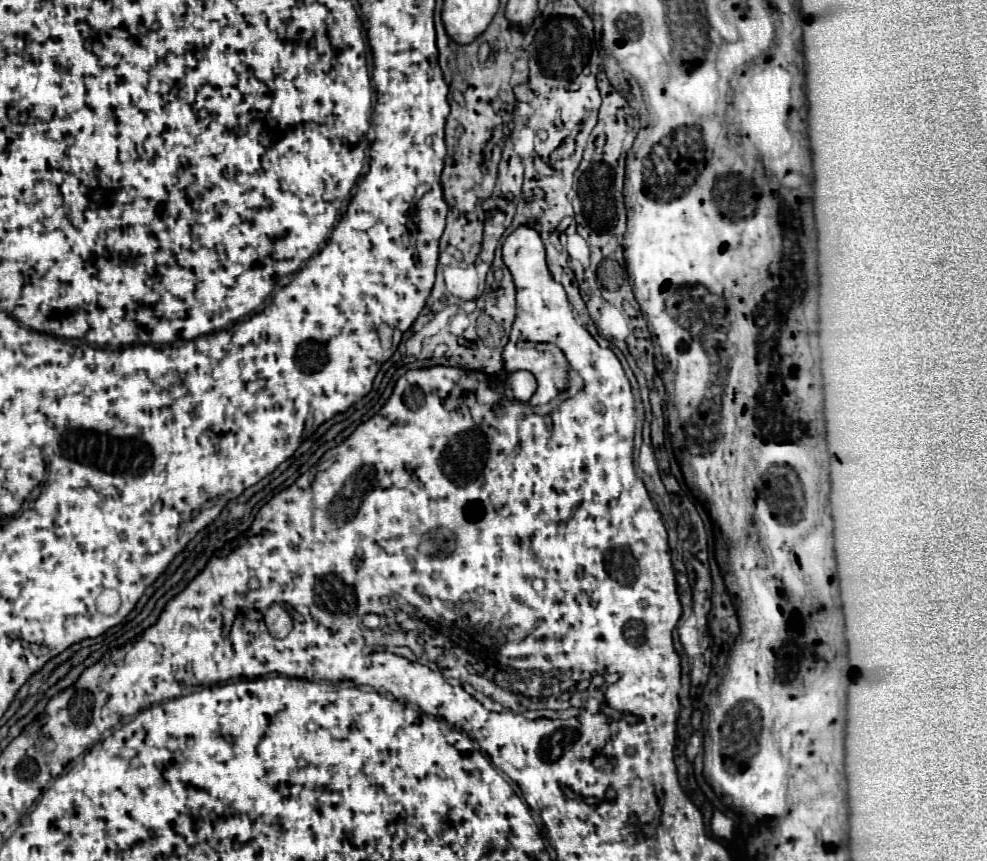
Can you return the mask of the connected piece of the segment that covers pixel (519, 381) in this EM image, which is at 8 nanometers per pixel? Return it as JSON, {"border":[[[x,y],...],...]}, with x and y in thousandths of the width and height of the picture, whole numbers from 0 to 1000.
{"border":[[[525,430],[525,432],[519,432],[519,437],[515,439],[515,448],[525,467],[535,467],[543,453],[543,439],[539,432]]]}

